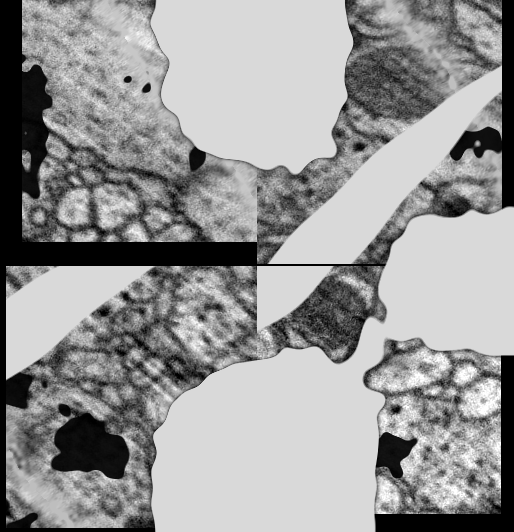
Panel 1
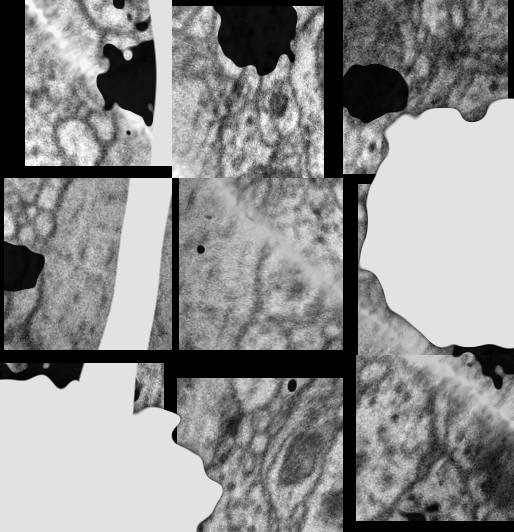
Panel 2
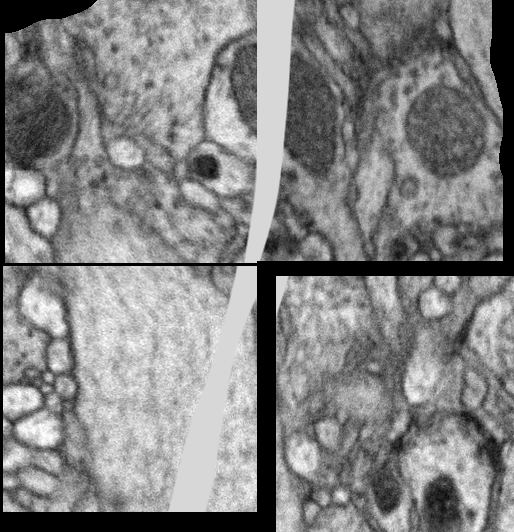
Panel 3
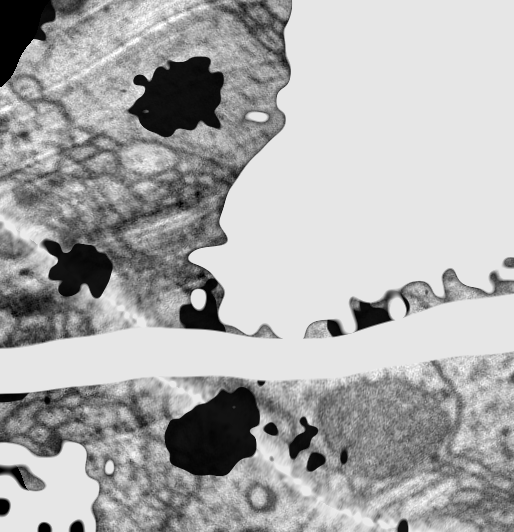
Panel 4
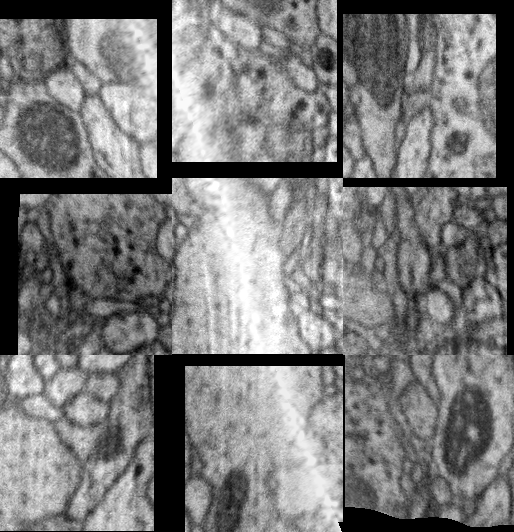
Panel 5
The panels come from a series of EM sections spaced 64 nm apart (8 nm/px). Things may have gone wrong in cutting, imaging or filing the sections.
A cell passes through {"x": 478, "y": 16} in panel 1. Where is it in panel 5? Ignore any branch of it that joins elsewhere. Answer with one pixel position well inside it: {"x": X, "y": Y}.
{"x": 413, "y": 157}

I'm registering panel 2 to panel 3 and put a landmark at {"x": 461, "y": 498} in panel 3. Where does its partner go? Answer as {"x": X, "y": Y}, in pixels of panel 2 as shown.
{"x": 366, "y": 481}

